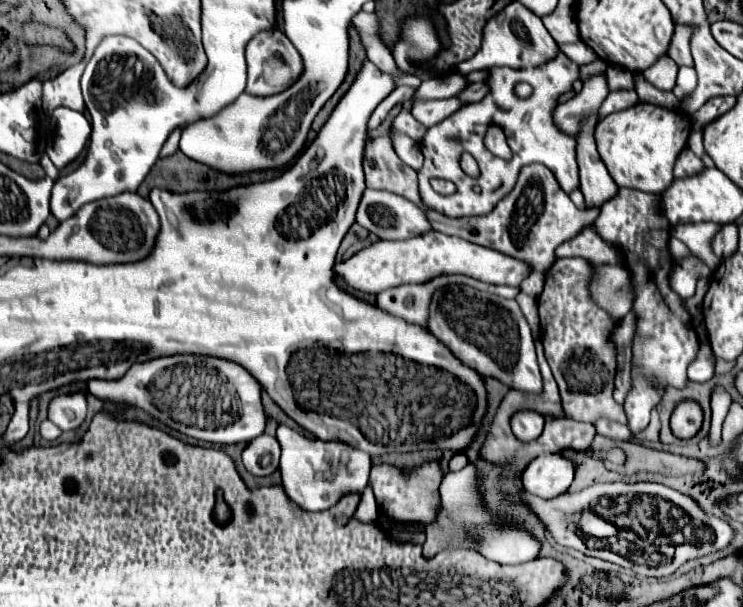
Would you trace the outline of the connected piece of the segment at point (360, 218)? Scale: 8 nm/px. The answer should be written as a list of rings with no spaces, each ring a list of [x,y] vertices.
[[[367,188],[363,192],[363,198],[361,198],[361,204],[357,210],[357,224],[367,228],[369,232],[377,234],[381,240],[405,240],[405,238],[413,238],[413,236],[419,236],[419,234],[431,230],[425,214],[413,202],[407,202],[405,198],[401,198],[393,192],[373,190],[373,188]]]

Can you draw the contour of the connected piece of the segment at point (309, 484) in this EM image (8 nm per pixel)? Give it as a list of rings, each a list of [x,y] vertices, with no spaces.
[[[277,430],[281,444],[281,478],[289,498],[303,510],[327,510],[335,504],[339,494],[347,490],[363,490],[369,482],[371,458],[361,450],[351,450],[343,442],[319,442],[301,436],[295,430]]]

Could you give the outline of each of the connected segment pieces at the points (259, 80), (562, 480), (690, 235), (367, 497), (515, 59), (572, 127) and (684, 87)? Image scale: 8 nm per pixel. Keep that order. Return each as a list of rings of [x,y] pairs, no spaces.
[[[263,30],[251,38],[247,44],[247,66],[249,66],[249,80],[245,92],[257,94],[257,96],[267,96],[267,94],[277,94],[283,90],[283,84],[269,84],[263,76],[265,62],[271,58],[281,58],[289,68],[291,68],[291,82],[301,74],[303,64],[299,58],[299,52],[291,44],[291,40],[281,32],[281,30]]]
[[[543,454],[525,468],[525,490],[543,500],[565,494],[573,482],[575,466],[561,454]]]
[[[703,222],[703,224],[679,224],[671,228],[671,236],[679,238],[681,242],[687,244],[687,248],[699,256],[711,270],[717,268],[719,258],[713,256],[711,252],[711,238],[715,236],[715,232],[719,230],[719,224],[711,224],[711,222]]]
[[[365,489],[363,491],[361,502],[359,502],[359,510],[357,510],[357,516],[359,516],[359,520],[378,519],[379,508],[372,489]]]
[[[511,2],[499,14],[495,14],[493,18],[489,18],[489,22],[485,24],[481,50],[471,60],[465,60],[457,68],[463,74],[469,74],[473,70],[493,68],[493,66],[509,66],[509,68],[515,68],[515,70],[539,68],[545,62],[555,60],[557,54],[559,54],[559,46],[551,38],[551,34],[547,32],[547,28],[543,26],[541,18],[535,16],[531,10],[527,10],[521,2]]]
[[[603,74],[587,80],[581,92],[573,100],[559,104],[555,108],[555,126],[565,134],[575,134],[579,130],[581,120],[587,114],[597,112],[607,94],[609,90],[607,90],[607,82]]]
[[[681,66],[679,68],[679,76],[677,76],[677,84],[673,88],[673,94],[681,100],[687,94],[691,94],[691,90],[695,90],[695,86],[697,86],[695,70],[693,68],[687,68],[687,66]]]

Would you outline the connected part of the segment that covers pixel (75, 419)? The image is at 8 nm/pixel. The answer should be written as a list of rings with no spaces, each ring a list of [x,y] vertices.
[[[77,392],[71,396],[59,396],[51,400],[49,404],[49,420],[59,426],[63,432],[75,430],[81,426],[85,420],[87,412],[87,402],[85,402],[85,392]]]

